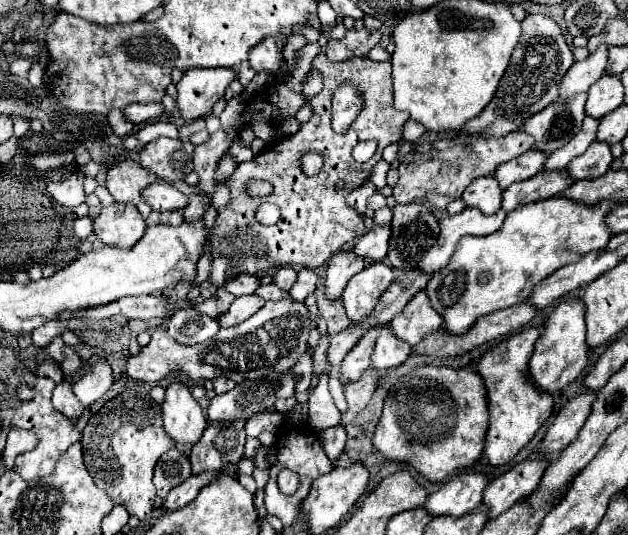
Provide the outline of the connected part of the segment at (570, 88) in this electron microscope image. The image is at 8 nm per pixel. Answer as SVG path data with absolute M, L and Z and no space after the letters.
M600 44L596 52L592 52L586 60L580 60L568 70L564 82L560 84L560 98L570 98L580 92L588 92L588 88L600 80L608 64L608 46Z

